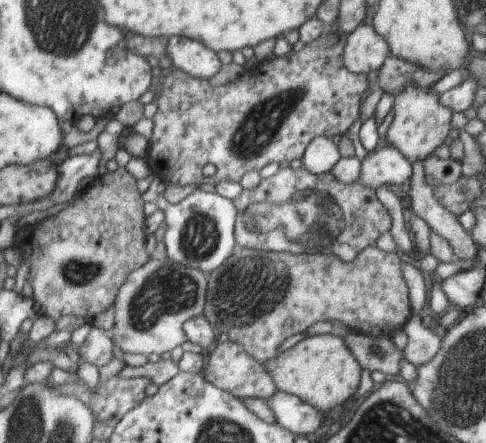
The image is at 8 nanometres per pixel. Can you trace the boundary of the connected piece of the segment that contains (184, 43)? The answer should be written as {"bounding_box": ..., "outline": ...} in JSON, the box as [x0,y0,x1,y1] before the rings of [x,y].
{"bounding_box":[164,37,222,80],"outline":[[[169,37],[164,55],[172,62],[173,69],[194,78],[210,80],[222,67],[214,50],[188,37]]]}

